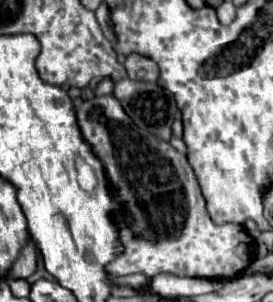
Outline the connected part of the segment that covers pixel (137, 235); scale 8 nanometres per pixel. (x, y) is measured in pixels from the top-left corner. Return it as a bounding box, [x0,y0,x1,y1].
[77,96,255,280]

